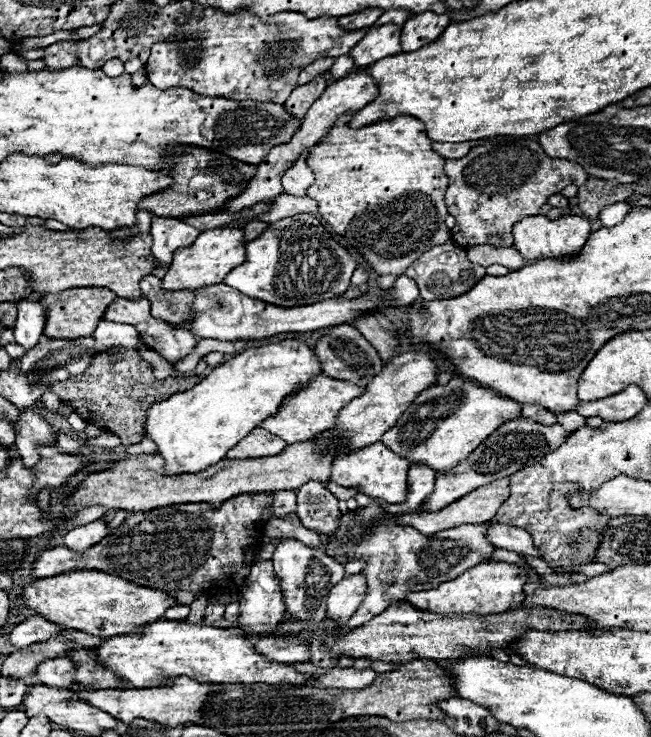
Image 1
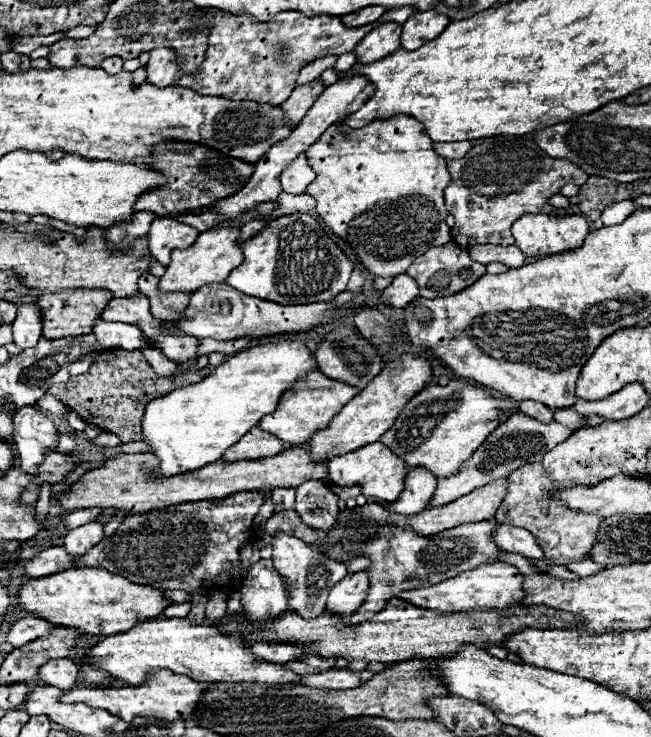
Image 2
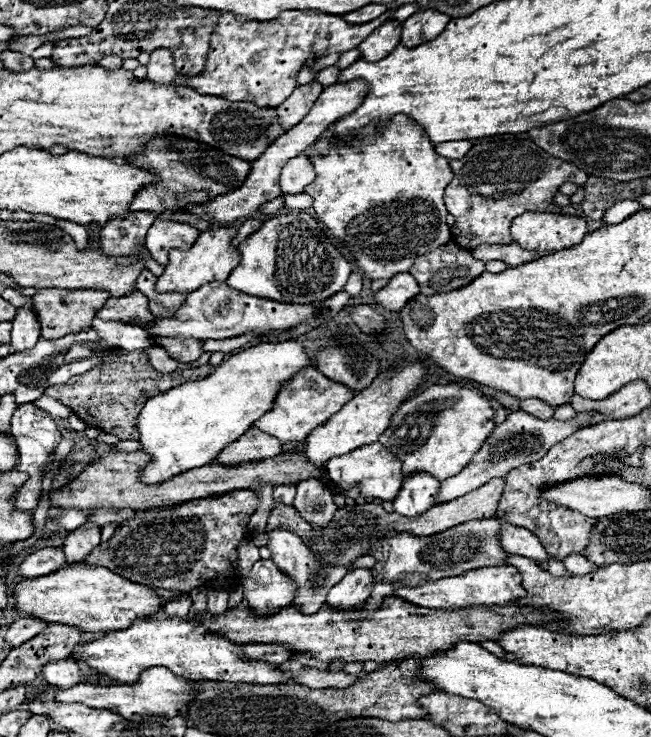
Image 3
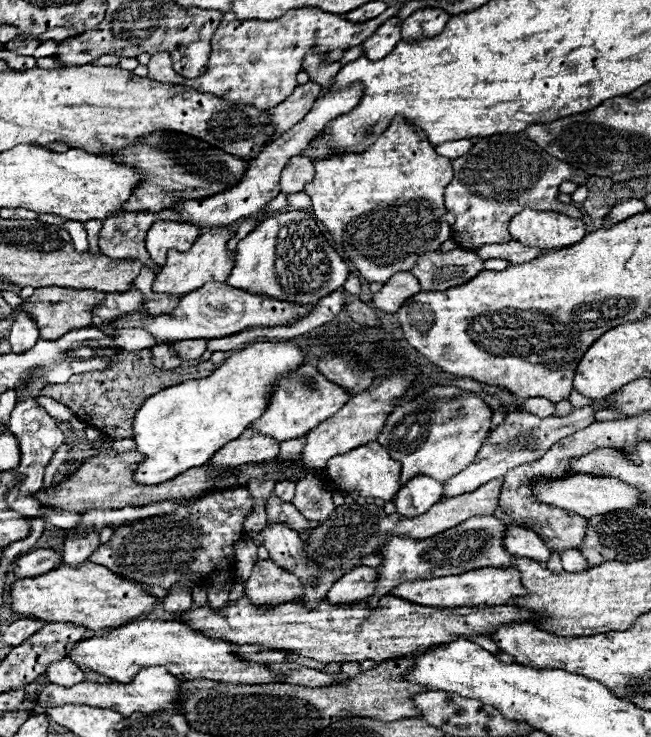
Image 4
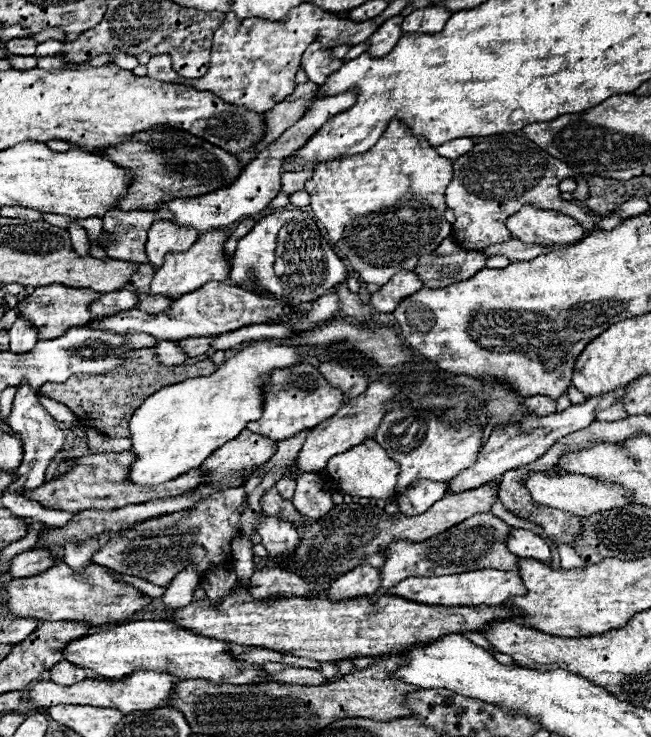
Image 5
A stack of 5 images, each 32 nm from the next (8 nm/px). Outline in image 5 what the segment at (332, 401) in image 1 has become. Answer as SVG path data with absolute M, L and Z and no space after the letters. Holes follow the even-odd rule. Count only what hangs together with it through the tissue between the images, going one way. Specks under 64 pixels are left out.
M294 364L288 368L274 370L264 384L264 410L262 418L256 422L248 422L246 430L270 438L274 442L294 436L300 430L314 428L316 424L332 418L332 414L342 406L342 392L332 388L326 378L310 364Z

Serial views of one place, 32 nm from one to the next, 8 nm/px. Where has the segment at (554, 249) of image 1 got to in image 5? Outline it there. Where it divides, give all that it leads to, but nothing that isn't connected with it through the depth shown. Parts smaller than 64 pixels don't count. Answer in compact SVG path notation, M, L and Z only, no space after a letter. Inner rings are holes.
M536 206L520 208L506 220L506 226L512 236L524 242L540 242L548 246L578 242L584 234L584 228L578 224L578 220L556 210L544 210Z

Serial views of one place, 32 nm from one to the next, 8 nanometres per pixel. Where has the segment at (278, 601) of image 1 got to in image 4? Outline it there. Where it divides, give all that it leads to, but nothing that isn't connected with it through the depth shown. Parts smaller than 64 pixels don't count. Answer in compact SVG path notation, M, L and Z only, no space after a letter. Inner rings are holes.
M258 560L250 578L244 582L244 592L252 600L252 604L282 604L286 600L294 600L302 596L306 590L300 580L278 568L272 560Z

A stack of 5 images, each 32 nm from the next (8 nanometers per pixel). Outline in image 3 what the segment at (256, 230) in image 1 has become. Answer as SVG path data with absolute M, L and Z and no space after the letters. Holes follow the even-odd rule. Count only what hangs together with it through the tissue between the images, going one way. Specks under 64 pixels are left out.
M250 218L250 220L246 220L242 226L240 226L240 230L238 230L238 234L236 234L236 238L232 240L232 244L240 244L246 236L250 236L250 234L254 234L258 228L260 228L260 224L262 224L262 220L256 220L256 218Z

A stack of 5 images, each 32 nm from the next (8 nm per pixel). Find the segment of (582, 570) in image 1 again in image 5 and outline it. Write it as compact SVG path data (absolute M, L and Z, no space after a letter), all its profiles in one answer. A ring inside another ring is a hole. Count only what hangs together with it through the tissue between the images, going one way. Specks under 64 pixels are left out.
M560 545L556 547L556 550L560 557L562 568L570 570L574 568L581 568L582 566L586 565L584 560L582 560L582 558L576 554L573 547L568 545Z

